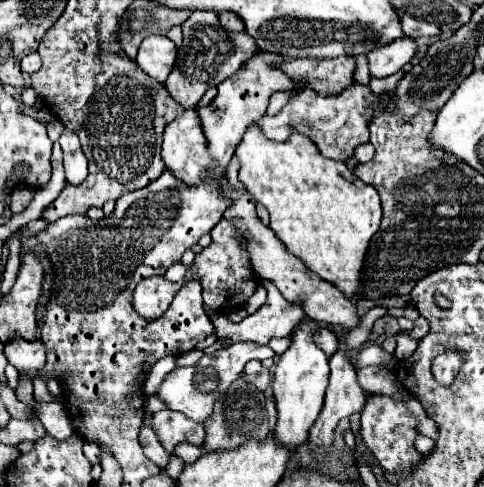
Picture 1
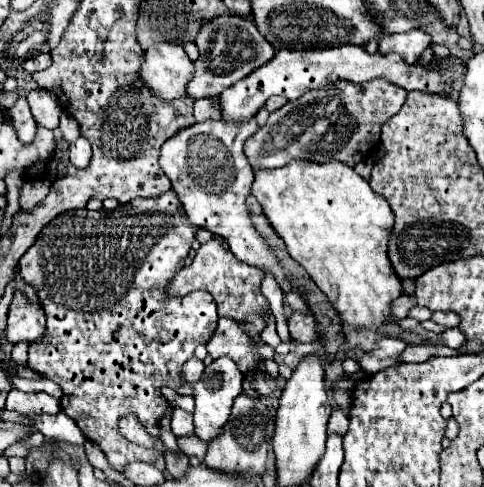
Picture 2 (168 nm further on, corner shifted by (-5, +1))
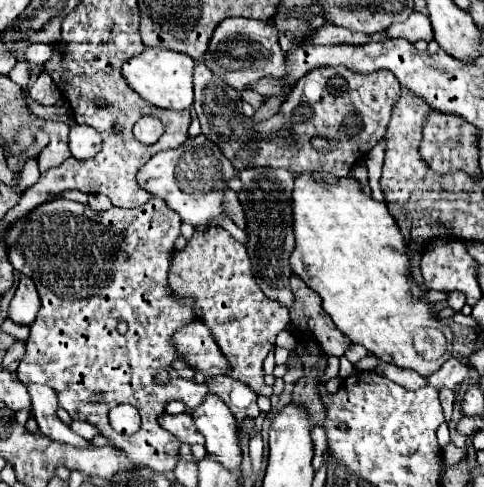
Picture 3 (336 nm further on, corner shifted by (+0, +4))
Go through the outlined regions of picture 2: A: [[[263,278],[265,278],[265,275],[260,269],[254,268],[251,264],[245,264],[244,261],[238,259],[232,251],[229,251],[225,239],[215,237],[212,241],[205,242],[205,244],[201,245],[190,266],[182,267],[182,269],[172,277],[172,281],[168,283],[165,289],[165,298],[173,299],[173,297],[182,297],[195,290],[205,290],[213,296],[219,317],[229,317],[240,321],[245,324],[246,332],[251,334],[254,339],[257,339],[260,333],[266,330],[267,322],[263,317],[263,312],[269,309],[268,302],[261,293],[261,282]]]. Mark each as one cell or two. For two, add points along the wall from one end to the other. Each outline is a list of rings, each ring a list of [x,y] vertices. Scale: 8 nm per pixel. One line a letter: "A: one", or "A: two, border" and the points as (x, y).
A: one

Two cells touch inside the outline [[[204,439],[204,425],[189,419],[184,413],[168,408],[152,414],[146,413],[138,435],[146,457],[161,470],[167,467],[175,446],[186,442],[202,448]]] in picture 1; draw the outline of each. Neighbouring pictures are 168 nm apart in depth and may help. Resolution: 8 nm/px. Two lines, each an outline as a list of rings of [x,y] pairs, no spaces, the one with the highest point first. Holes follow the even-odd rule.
[[[165,408],[155,413],[146,413],[144,425],[150,425],[163,448],[174,454],[175,446],[180,443],[192,443],[202,448],[205,439],[204,425],[189,419],[184,413]]]
[[[150,425],[141,426],[139,430],[138,441],[145,452],[146,457],[157,464],[161,470],[167,467],[172,454],[168,453],[161,445],[155,430]]]

